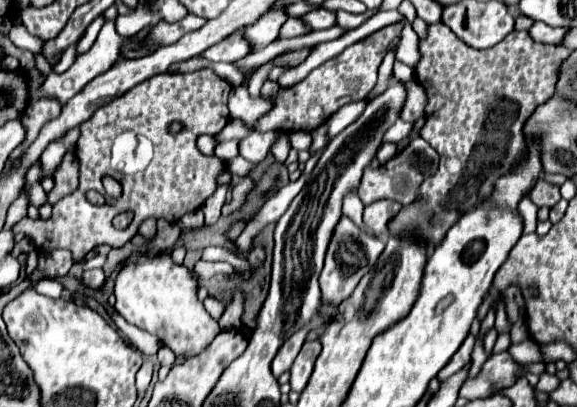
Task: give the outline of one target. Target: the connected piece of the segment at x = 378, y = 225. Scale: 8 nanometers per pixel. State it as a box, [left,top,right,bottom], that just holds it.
[364,201,402,237]

